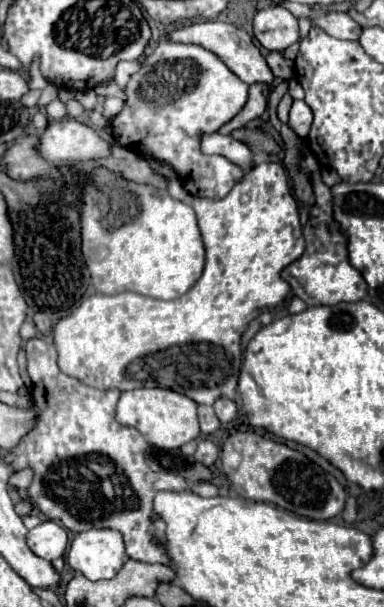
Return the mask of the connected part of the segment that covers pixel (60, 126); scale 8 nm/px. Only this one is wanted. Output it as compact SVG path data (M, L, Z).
M74 118L50 122L38 136L36 150L52 164L104 158L110 154L110 146L94 132L94 128Z

